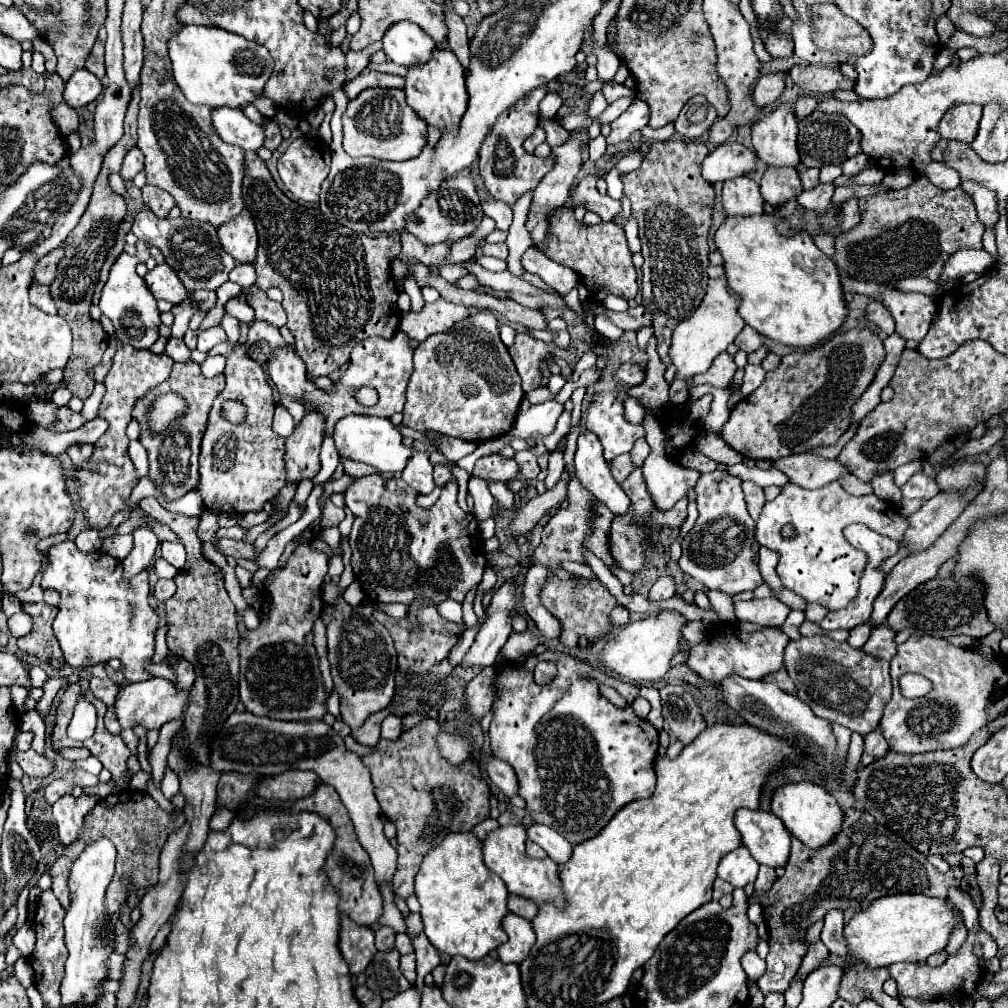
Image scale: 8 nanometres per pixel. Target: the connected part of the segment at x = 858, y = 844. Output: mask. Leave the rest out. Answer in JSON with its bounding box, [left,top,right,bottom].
[751,807,963,995]

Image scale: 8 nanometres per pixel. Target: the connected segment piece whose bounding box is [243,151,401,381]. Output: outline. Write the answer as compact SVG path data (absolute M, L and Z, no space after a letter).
M245 151L243 197L259 233L259 249L253 263L257 269L257 285L275 285L283 291L281 303L287 311L287 327L295 337L297 353L307 365L309 381L341 369L349 361L351 349L363 339L371 335L389 339L397 331L401 315L401 311L397 309L399 291L397 283L391 277L391 261L401 251L397 233L385 237L355 235L351 229L323 219L317 207L313 207L311 211L287 199L285 193L275 185L265 161L261 161L255 151Z

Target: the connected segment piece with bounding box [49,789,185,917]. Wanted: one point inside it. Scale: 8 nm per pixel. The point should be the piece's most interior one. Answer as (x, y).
(134, 823)

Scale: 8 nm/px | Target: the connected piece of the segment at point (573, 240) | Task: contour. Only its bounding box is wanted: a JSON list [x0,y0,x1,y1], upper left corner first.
[545,207,637,303]

